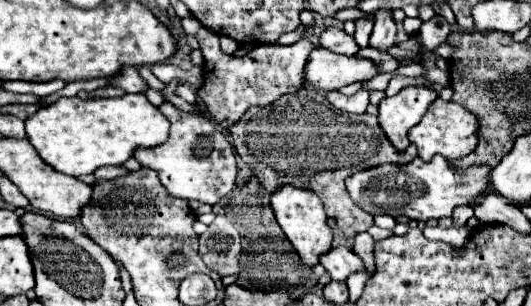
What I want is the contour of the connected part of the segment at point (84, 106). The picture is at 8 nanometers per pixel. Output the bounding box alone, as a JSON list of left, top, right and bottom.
[25,93,169,175]

